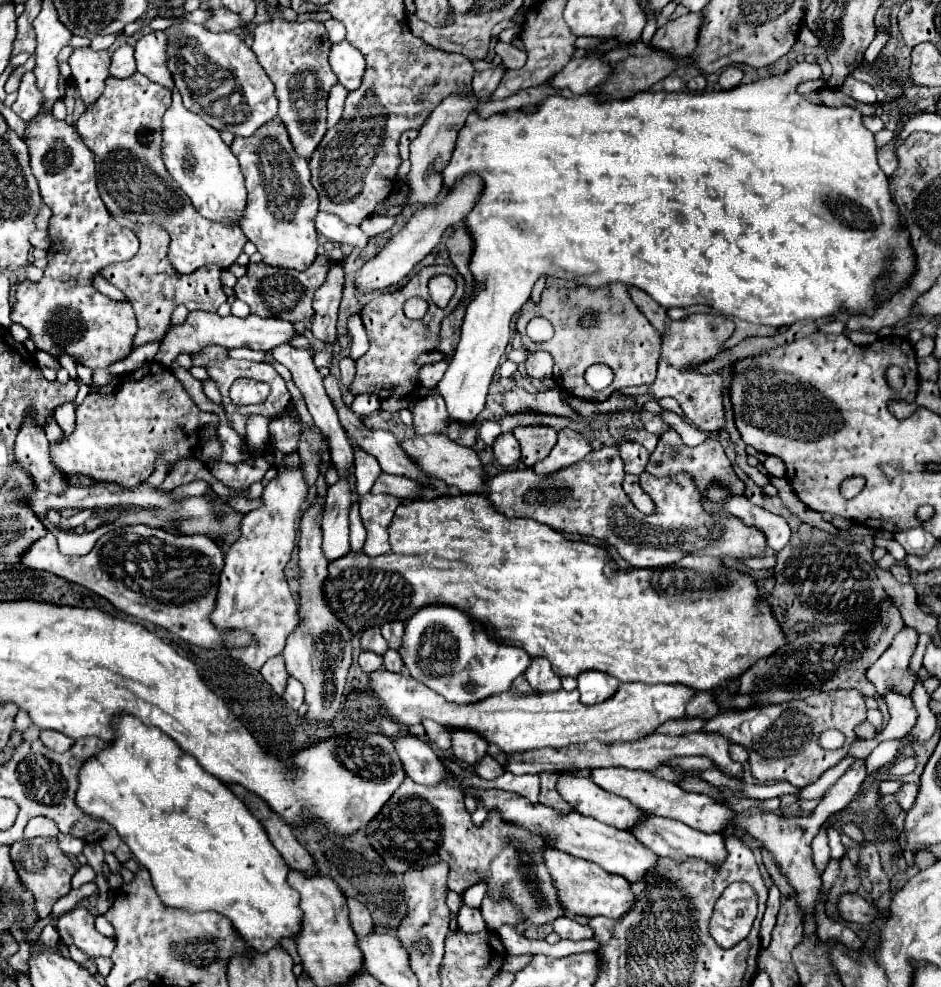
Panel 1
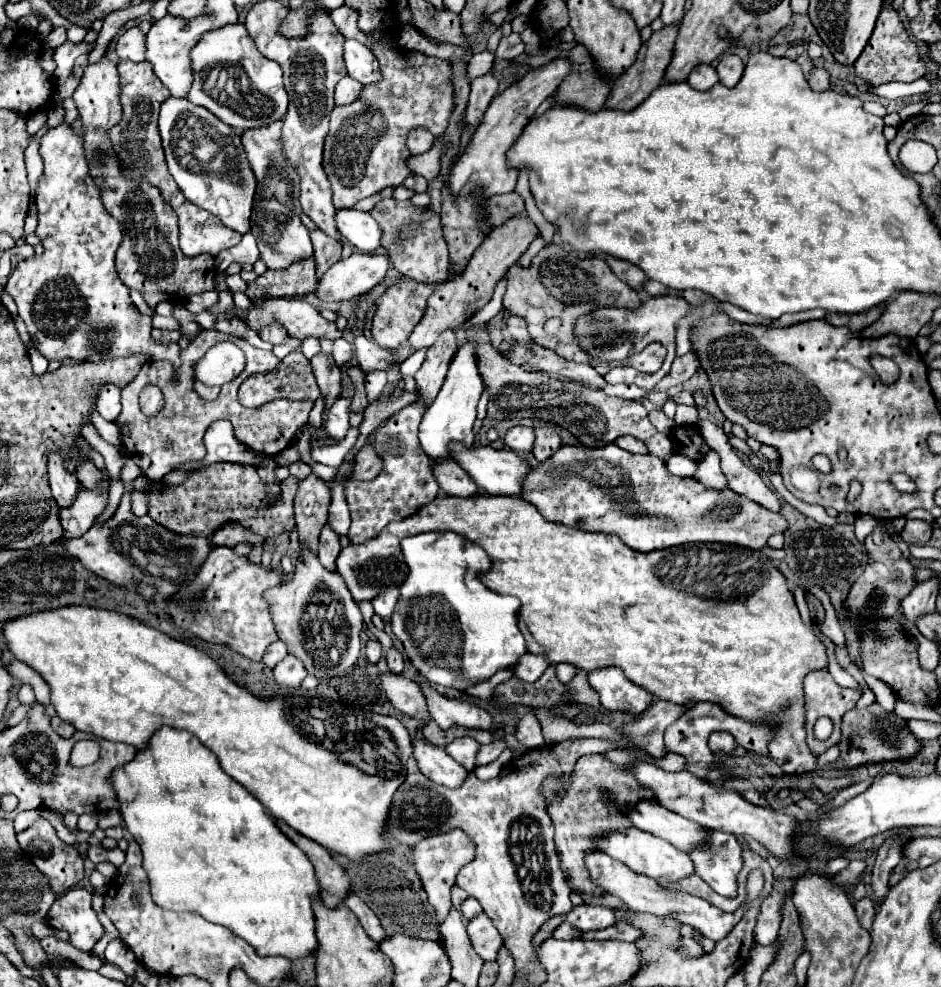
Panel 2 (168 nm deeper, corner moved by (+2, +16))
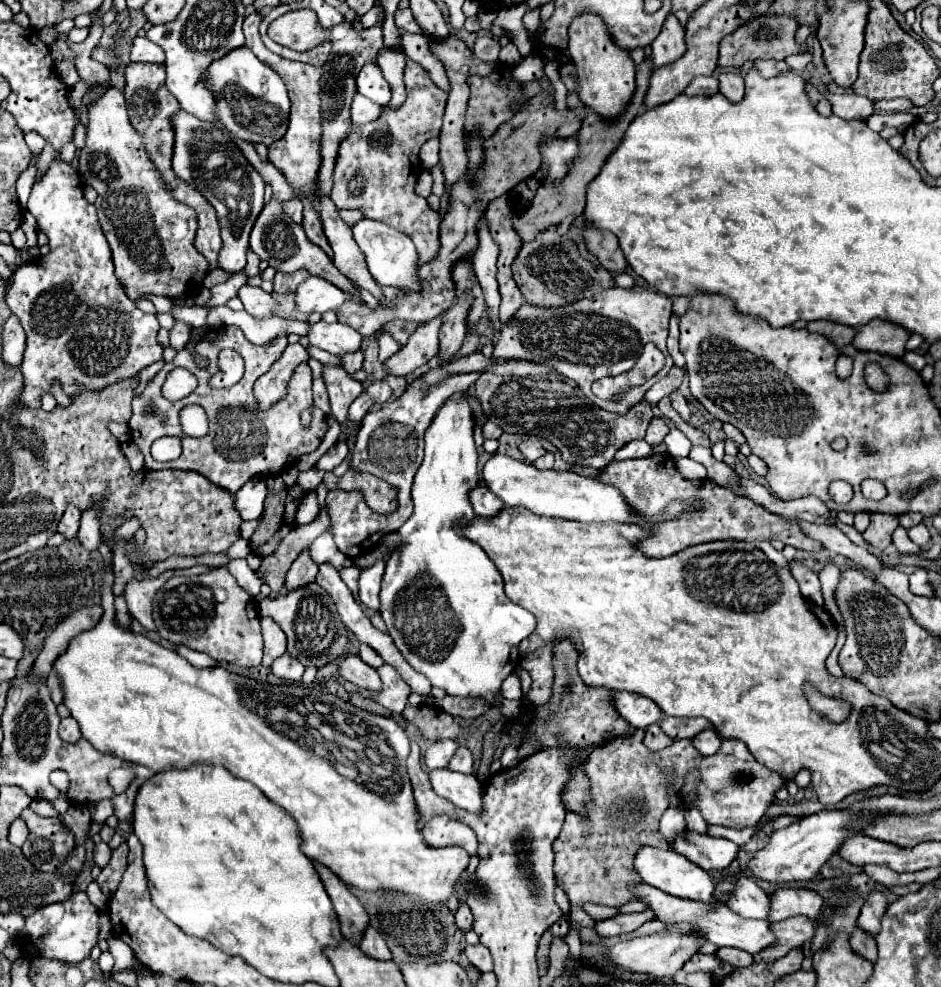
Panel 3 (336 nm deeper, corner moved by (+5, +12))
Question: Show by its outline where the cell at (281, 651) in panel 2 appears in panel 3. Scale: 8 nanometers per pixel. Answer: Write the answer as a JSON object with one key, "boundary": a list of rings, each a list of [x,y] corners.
{"boundary":[[[261,618],[261,628],[263,628],[263,640],[265,640],[265,648],[263,648],[263,666],[269,668],[273,664],[275,658],[279,658],[281,654],[285,654],[285,634],[281,632],[281,628],[277,624],[273,624],[273,620]]]}

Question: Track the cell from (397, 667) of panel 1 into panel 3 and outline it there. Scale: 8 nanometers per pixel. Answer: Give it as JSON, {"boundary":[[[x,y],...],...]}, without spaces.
{"boundary":[[[383,664],[379,668],[379,674],[381,674],[381,680],[383,680],[383,690],[379,694],[363,692],[363,696],[377,700],[381,706],[389,708],[395,714],[401,714],[405,710],[407,696],[411,694],[411,688],[401,680],[401,676],[397,676],[397,670],[389,664]]]}

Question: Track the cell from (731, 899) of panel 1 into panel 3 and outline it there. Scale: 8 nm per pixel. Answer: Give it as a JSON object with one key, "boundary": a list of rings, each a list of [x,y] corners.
{"boundary":[[[629,884],[629,892],[633,896],[637,896],[653,914],[657,920],[661,920],[663,924],[689,924],[693,928],[697,928],[705,940],[713,942],[715,946],[733,946],[733,948],[741,948],[749,954],[757,954],[763,948],[771,946],[775,942],[775,936],[769,932],[769,922],[767,920],[747,920],[737,916],[735,912],[731,912],[729,908],[725,908],[725,904],[721,902],[699,902],[699,900],[687,900],[687,898],[677,898],[671,894],[661,892],[659,888],[653,888],[649,884]]]}

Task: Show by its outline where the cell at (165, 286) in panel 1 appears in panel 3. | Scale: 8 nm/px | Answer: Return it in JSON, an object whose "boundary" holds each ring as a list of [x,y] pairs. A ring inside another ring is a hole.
{"boundary":[[[109,88],[95,102],[87,104],[87,140],[79,150],[79,176],[97,190],[97,216],[109,240],[115,276],[131,300],[147,294],[181,298],[203,286],[207,260],[193,248],[197,218],[191,208],[169,196],[159,172],[149,162],[139,134],[129,124],[123,92]],[[133,190],[137,192],[121,192]],[[121,192],[121,194],[119,194]]]}

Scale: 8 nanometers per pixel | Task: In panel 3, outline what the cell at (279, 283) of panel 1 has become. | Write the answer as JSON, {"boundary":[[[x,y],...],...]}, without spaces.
{"boundary":[[[297,270],[293,274],[281,274],[277,272],[275,278],[273,278],[273,292],[275,294],[289,294],[289,292],[295,292],[297,286],[309,276],[307,270]]]}

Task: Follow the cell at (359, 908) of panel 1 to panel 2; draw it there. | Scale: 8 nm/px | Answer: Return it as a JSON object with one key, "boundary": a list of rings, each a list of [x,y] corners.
{"boundary":[[[354,892],[348,896],[348,900],[346,900],[344,904],[358,916],[358,920],[360,920],[360,924],[364,926],[366,934],[368,934],[374,942],[380,944],[380,940],[386,938],[386,934],[384,934],[384,930],[382,930],[382,926],[380,926],[378,916],[376,916],[376,914],[374,914]]]}

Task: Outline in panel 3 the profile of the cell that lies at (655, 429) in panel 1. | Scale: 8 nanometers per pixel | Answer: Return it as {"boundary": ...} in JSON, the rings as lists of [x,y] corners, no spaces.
{"boundary":[[[651,418],[651,422],[649,422],[649,428],[647,428],[647,436],[645,436],[645,440],[653,446],[653,444],[659,444],[659,442],[663,442],[663,438],[665,438],[665,434],[669,432],[669,426],[667,426],[667,422],[663,420],[663,418]]]}

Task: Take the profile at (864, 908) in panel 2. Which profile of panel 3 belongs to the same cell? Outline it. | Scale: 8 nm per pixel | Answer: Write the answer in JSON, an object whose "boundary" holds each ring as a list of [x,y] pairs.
{"boundary":[[[859,926],[853,930],[851,934],[851,944],[853,948],[857,948],[857,952],[861,952],[861,956],[865,956],[867,960],[875,962],[877,960],[877,944],[875,944],[875,936],[871,936],[869,932],[861,930]]]}

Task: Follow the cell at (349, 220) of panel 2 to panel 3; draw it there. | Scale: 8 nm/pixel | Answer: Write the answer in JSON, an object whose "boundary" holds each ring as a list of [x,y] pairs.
{"boundary":[[[369,218],[359,220],[351,228],[351,232],[353,232],[357,246],[365,254],[365,262],[367,262],[371,276],[379,284],[401,288],[401,290],[419,290],[419,282],[415,278],[415,274],[417,274],[417,254],[415,254],[415,248],[413,248],[413,242],[409,240],[409,236],[389,228],[383,222],[369,220]]]}

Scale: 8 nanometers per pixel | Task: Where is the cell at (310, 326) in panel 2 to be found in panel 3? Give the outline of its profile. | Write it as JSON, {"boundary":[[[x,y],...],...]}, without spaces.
{"boundary":[[[323,320],[319,322],[307,322],[309,332],[307,340],[311,346],[317,346],[321,350],[327,350],[331,354],[345,354],[345,352],[357,352],[361,346],[361,334],[357,334],[353,328],[345,324],[327,324]]]}

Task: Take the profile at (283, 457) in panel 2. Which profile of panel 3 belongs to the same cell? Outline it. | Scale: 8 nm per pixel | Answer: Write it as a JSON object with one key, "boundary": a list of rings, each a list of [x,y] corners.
{"boundary":[[[335,444],[331,450],[327,450],[315,464],[317,470],[333,470],[335,466],[339,466],[343,462],[343,458],[347,456],[347,444]]]}

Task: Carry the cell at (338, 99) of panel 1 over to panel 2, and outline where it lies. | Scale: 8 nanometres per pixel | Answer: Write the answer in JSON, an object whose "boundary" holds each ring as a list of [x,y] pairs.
{"boundary":[[[344,76],[338,86],[336,86],[336,104],[352,104],[352,100],[358,100],[360,92],[362,92],[362,84],[352,80],[350,76]]]}

